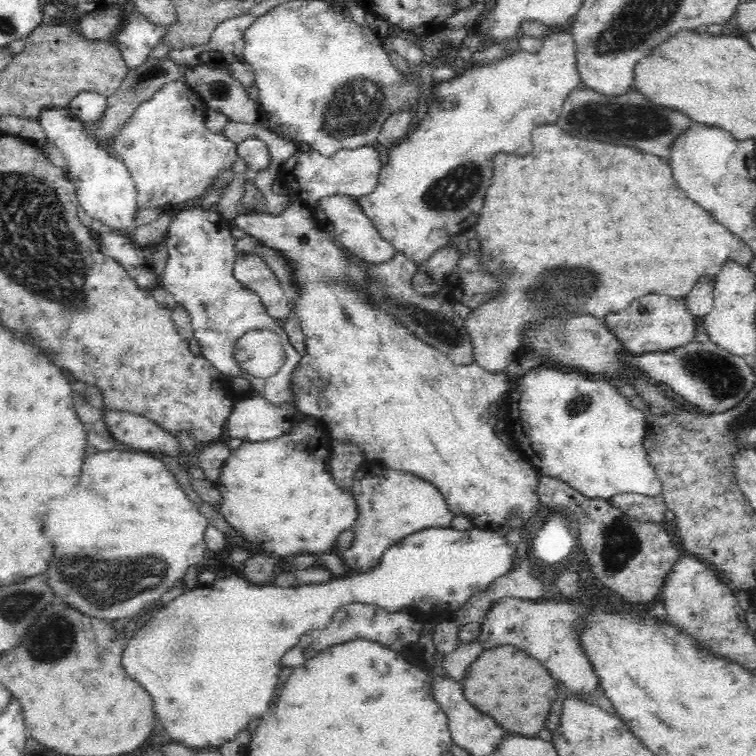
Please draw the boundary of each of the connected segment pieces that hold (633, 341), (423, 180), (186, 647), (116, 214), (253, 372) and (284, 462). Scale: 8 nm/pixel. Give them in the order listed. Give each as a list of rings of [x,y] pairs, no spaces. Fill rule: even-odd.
[[[658,293],[646,294],[620,312],[609,312],[604,319],[606,327],[632,354],[646,354],[658,350],[664,352],[664,350],[680,348],[692,342],[696,336],[696,318],[690,314],[684,297],[670,297]]]
[[[558,32],[546,35],[543,38],[543,47],[540,52],[530,53],[528,51],[518,51],[511,55],[504,57],[497,63],[489,65],[467,65],[467,71],[461,76],[453,79],[442,81],[436,88],[433,94],[433,99],[428,107],[425,118],[421,121],[415,120],[412,124],[411,131],[402,137],[395,145],[388,147],[388,162],[382,166],[380,170],[380,178],[376,190],[372,194],[360,196],[357,199],[359,208],[364,211],[364,214],[370,218],[374,227],[378,229],[382,238],[387,240],[397,252],[407,256],[417,267],[424,264],[434,251],[448,246],[450,238],[456,234],[473,228],[478,223],[480,212],[484,208],[484,196],[486,190],[492,184],[492,176],[494,176],[494,154],[498,152],[506,152],[506,154],[528,154],[532,150],[532,133],[535,128],[547,124],[555,124],[560,118],[563,109],[564,101],[567,96],[574,90],[582,88],[580,75],[576,64],[576,45],[573,42],[571,32]]]
[[[432,526],[406,536],[384,550],[376,568],[354,574],[347,570],[325,583],[282,588],[271,583],[250,586],[251,582],[244,576],[214,580],[208,588],[194,588],[188,594],[178,596],[154,614],[144,628],[136,630],[124,648],[122,666],[152,696],[154,712],[170,738],[188,748],[222,746],[234,740],[254,716],[268,710],[268,702],[278,682],[282,656],[300,643],[305,632],[326,628],[336,609],[360,602],[382,607],[389,613],[412,608],[410,611],[422,616],[446,612],[438,618],[449,617],[466,605],[473,594],[485,591],[491,582],[510,571],[515,552],[516,548],[506,541],[506,537],[491,528],[473,526],[468,530],[454,530]]]
[[[67,109],[44,110],[37,120],[56,145],[58,152],[65,157],[68,181],[74,184],[79,207],[85,210],[87,216],[101,221],[106,228],[110,227],[120,233],[138,228],[133,222],[138,209],[138,193],[127,166],[101,147],[94,139],[94,135],[90,134],[88,126],[80,119],[68,114]]]
[[[195,204],[191,210],[180,207],[172,217],[166,238],[168,260],[162,278],[165,290],[168,290],[176,303],[189,312],[191,326],[201,354],[216,367],[218,371],[229,378],[243,377],[251,379],[253,391],[261,394],[268,402],[276,406],[294,403],[292,389],[292,372],[298,366],[302,355],[292,346],[288,334],[284,331],[282,321],[268,315],[262,305],[260,296],[244,287],[233,275],[238,250],[235,247],[236,238],[232,237],[230,220],[222,217],[215,209],[204,210]]]
[[[302,413],[296,414],[296,423],[293,428],[290,429],[286,434],[273,440],[266,440],[263,442],[247,442],[244,441],[237,449],[230,453],[230,456],[224,461],[224,466],[221,468],[220,476],[215,485],[218,487],[222,500],[215,506],[217,510],[224,516],[226,522],[242,534],[245,538],[247,545],[251,549],[260,549],[263,552],[273,553],[273,556],[282,558],[288,557],[289,555],[306,555],[306,554],[317,554],[328,553],[333,551],[338,536],[341,532],[349,529],[355,523],[358,516],[358,509],[355,498],[351,492],[346,492],[339,487],[339,484],[334,482],[333,476],[331,475],[330,460],[330,443],[331,439],[327,430],[323,425],[314,419],[313,417],[304,415]]]

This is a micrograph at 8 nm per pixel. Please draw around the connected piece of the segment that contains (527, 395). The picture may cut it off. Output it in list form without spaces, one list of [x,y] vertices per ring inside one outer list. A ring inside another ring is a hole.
[[[542,364],[530,369],[523,377],[516,380],[514,388],[510,391],[510,395],[507,398],[507,403],[509,413],[506,414],[504,438],[511,443],[541,475],[558,478],[590,499],[606,499],[608,501],[612,496],[626,492],[635,492],[636,494],[646,496],[658,496],[661,494],[663,490],[662,481],[657,477],[655,468],[647,459],[647,450],[644,447],[647,431],[646,414],[642,410],[632,407],[628,397],[620,395],[620,393],[616,391],[614,384],[610,384],[606,379],[595,378],[587,373],[584,374],[576,370],[565,369],[564,367]]]

